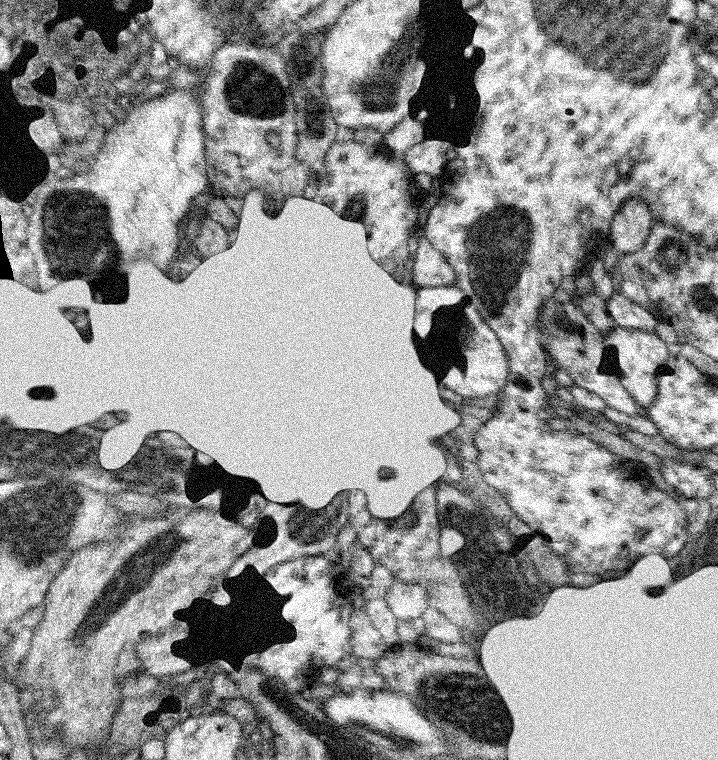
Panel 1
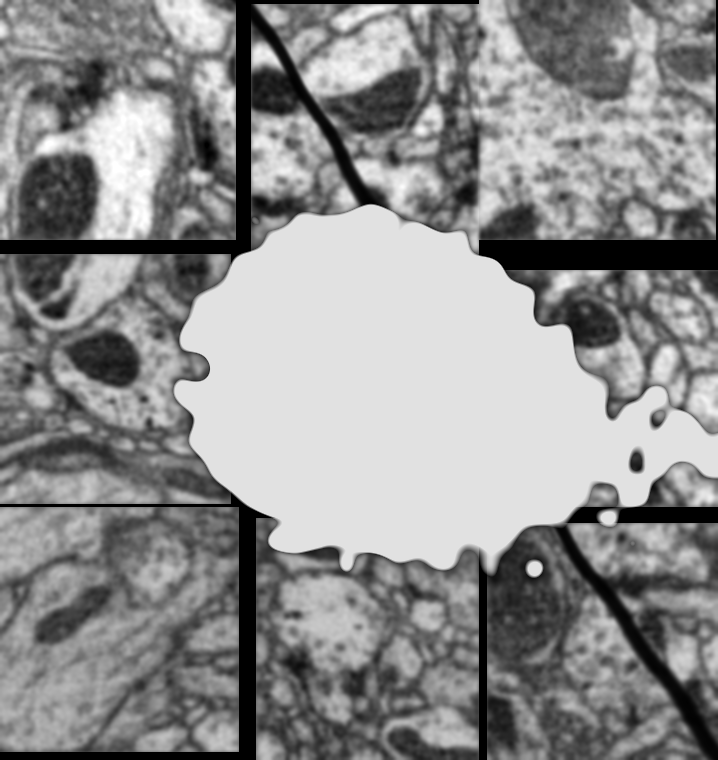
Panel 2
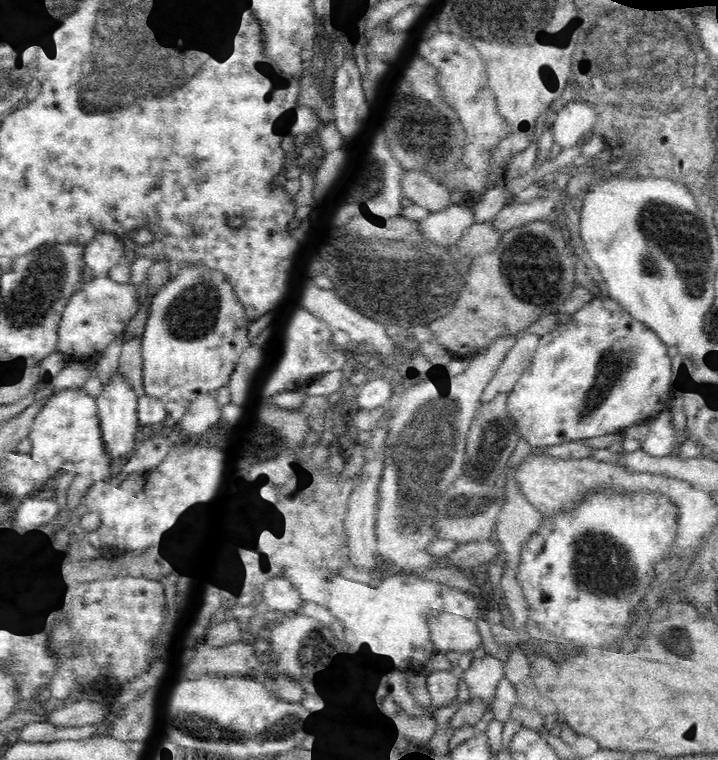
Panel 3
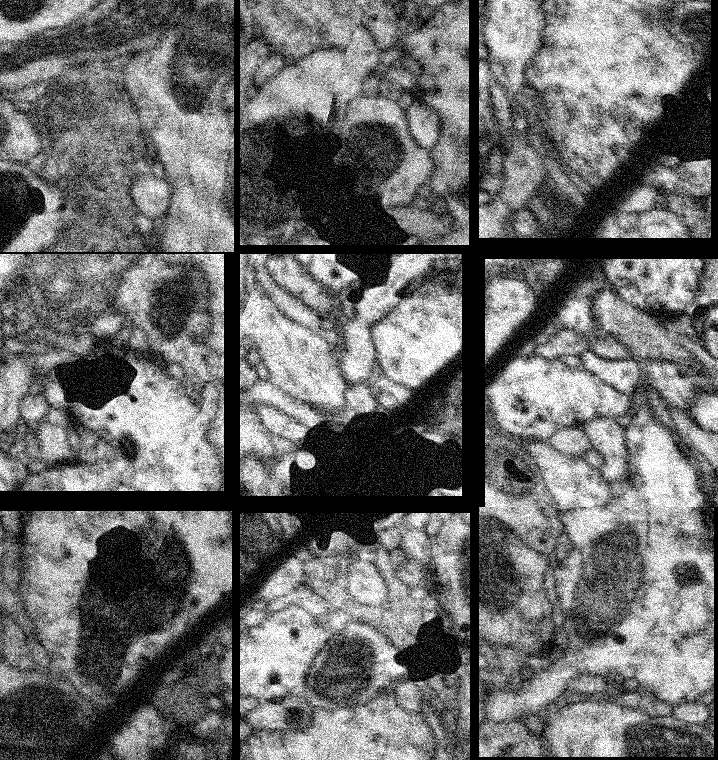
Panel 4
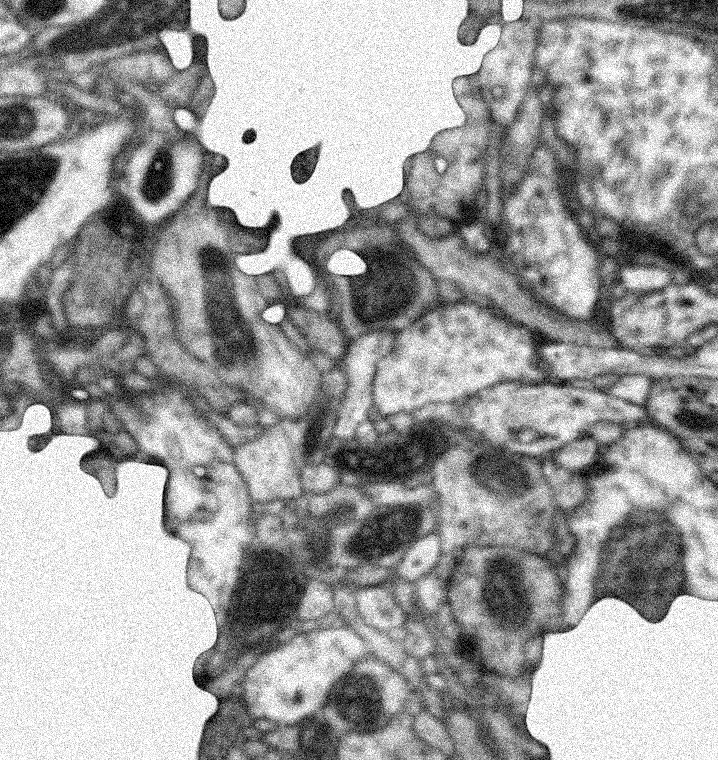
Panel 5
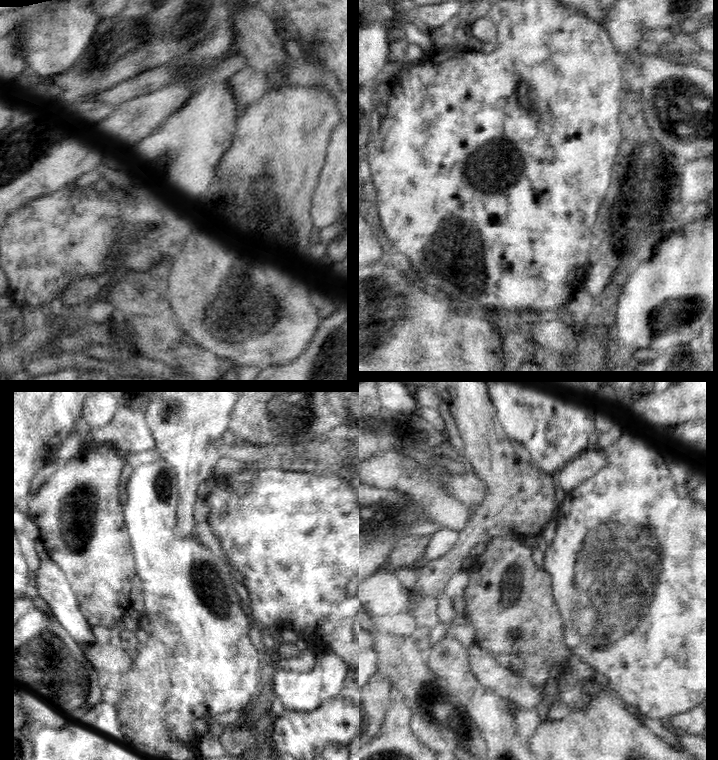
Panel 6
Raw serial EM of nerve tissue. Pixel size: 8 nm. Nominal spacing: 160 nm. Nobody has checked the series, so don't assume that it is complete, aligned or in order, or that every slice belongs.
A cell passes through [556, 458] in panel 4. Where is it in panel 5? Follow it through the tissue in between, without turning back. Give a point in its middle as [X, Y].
[569, 485]

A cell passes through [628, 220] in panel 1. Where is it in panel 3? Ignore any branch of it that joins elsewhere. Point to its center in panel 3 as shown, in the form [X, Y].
[100, 255]

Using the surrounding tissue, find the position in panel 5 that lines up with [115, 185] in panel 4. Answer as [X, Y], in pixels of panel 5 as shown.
[120, 176]

